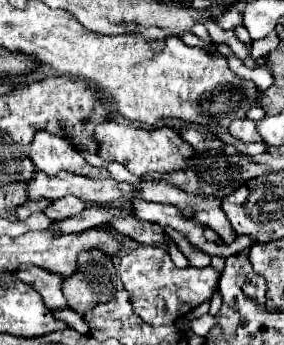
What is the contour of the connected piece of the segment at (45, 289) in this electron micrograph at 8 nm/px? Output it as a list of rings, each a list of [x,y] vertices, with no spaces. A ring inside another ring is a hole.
[[[22,265],[18,271],[18,279],[26,281],[28,285],[32,285],[44,299],[44,303],[50,309],[64,309],[68,307],[66,297],[62,293],[62,277],[48,273],[36,265]]]

